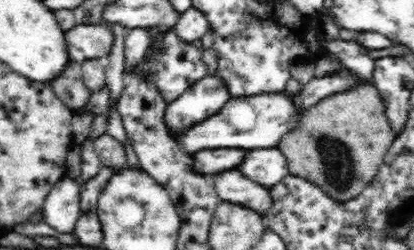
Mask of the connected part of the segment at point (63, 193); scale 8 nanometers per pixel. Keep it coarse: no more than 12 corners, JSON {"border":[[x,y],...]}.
{"border":[[63,177],[42,206],[42,221],[71,233],[81,215],[77,181]]}

